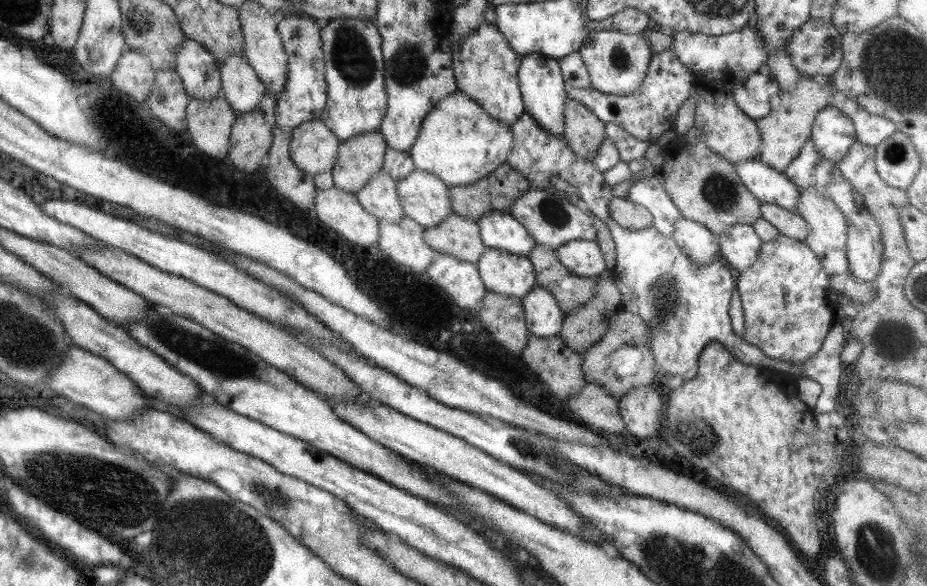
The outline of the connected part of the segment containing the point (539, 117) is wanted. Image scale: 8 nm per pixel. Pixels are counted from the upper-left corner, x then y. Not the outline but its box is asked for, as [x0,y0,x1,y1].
[518,53,567,136]

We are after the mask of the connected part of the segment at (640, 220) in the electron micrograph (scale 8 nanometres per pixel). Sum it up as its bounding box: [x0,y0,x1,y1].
[609,198,653,230]

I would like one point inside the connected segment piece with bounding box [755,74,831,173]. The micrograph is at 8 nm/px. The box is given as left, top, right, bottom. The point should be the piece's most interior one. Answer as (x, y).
(787, 127)

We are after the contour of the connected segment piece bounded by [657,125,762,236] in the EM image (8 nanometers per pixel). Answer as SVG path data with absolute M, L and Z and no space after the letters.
M694 125L685 135L679 135L675 142L666 148L664 164L658 168L657 175L663 181L664 190L678 207L684 218L703 224L710 233L720 236L735 224L753 225L761 216L761 202L745 187L738 176L737 168L711 149L703 138L700 127Z

